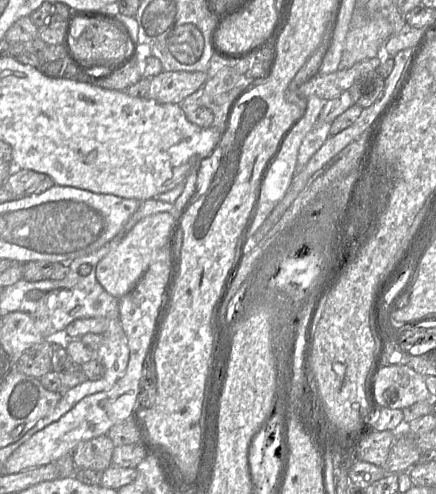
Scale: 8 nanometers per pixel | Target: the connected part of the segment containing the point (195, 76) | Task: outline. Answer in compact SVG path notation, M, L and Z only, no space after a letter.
M162 71L150 78L148 99L158 103L180 104L208 80L206 72Z

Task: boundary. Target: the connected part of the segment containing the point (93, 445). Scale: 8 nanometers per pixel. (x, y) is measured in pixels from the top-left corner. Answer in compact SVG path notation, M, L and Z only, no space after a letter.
M107 434L81 442L73 451L76 468L105 471L112 464L114 448Z

